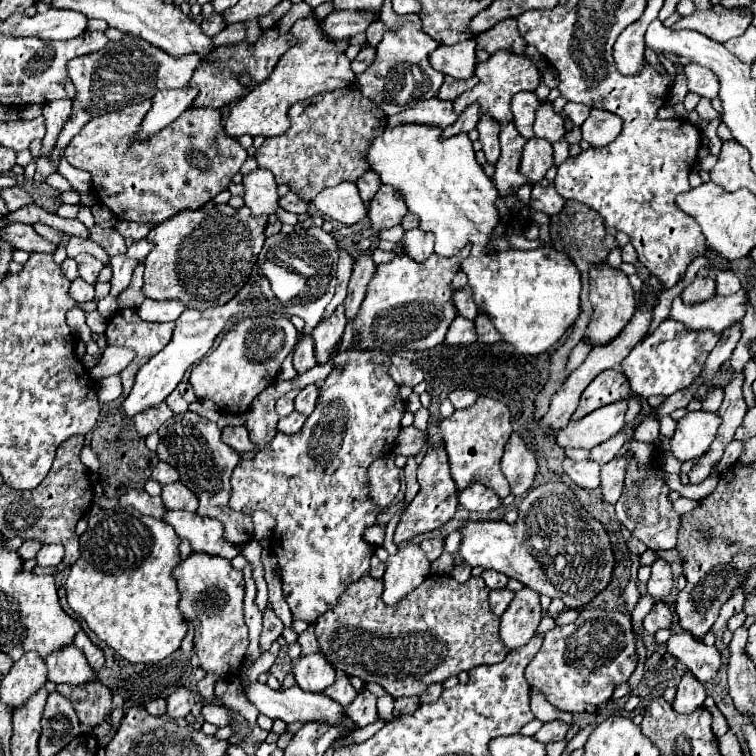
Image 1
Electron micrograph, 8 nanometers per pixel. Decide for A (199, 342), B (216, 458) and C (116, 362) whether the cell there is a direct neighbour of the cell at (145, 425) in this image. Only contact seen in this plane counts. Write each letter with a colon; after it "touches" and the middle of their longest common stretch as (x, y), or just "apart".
A: touches (147, 410)
B: touches (164, 423)
C: apart

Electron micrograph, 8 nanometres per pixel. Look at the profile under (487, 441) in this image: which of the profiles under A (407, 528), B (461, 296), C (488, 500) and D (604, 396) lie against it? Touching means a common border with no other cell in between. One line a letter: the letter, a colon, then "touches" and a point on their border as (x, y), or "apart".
A: touches (449, 468)
B: apart
C: touches (483, 484)
D: apart

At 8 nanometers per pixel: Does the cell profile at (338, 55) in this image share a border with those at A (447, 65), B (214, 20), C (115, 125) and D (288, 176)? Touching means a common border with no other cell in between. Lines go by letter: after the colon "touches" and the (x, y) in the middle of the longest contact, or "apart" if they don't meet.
A: apart
B: apart
C: touches (226, 134)
D: touches (304, 100)

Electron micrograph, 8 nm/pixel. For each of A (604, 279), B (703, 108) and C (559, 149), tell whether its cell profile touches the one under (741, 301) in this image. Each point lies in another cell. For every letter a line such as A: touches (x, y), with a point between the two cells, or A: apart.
A: apart
B: apart
C: apart

